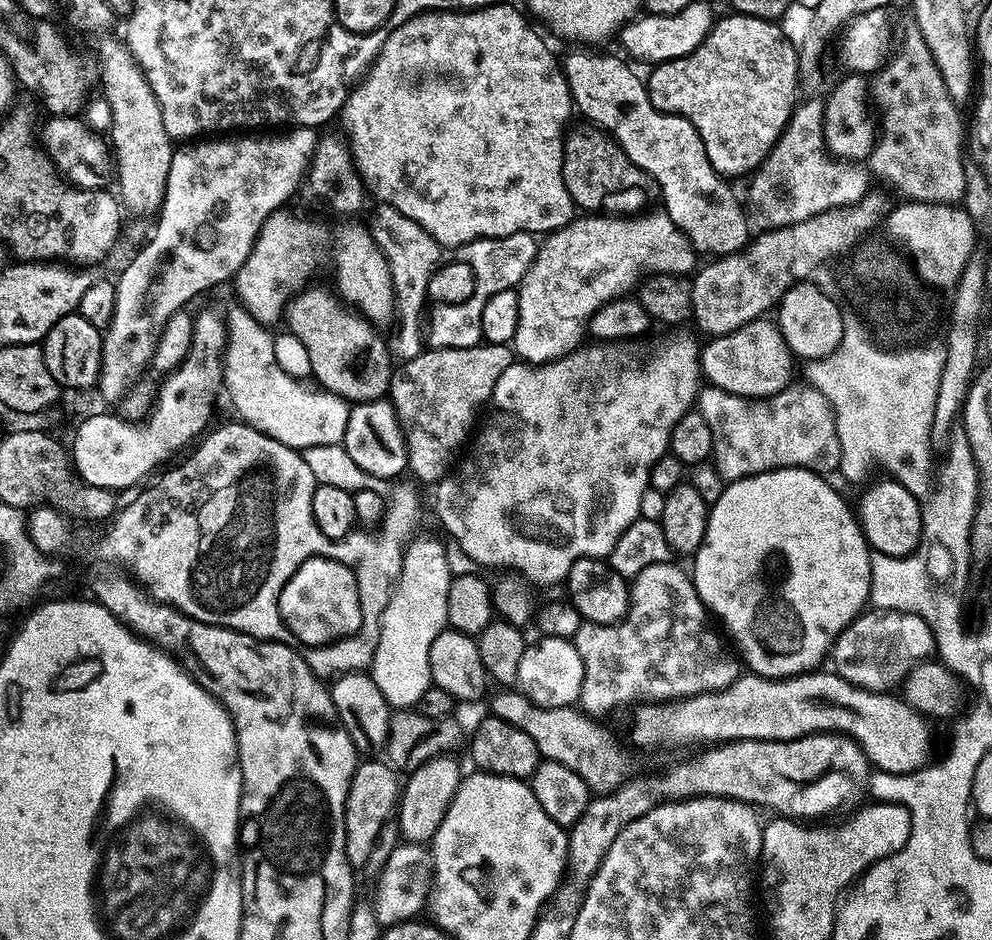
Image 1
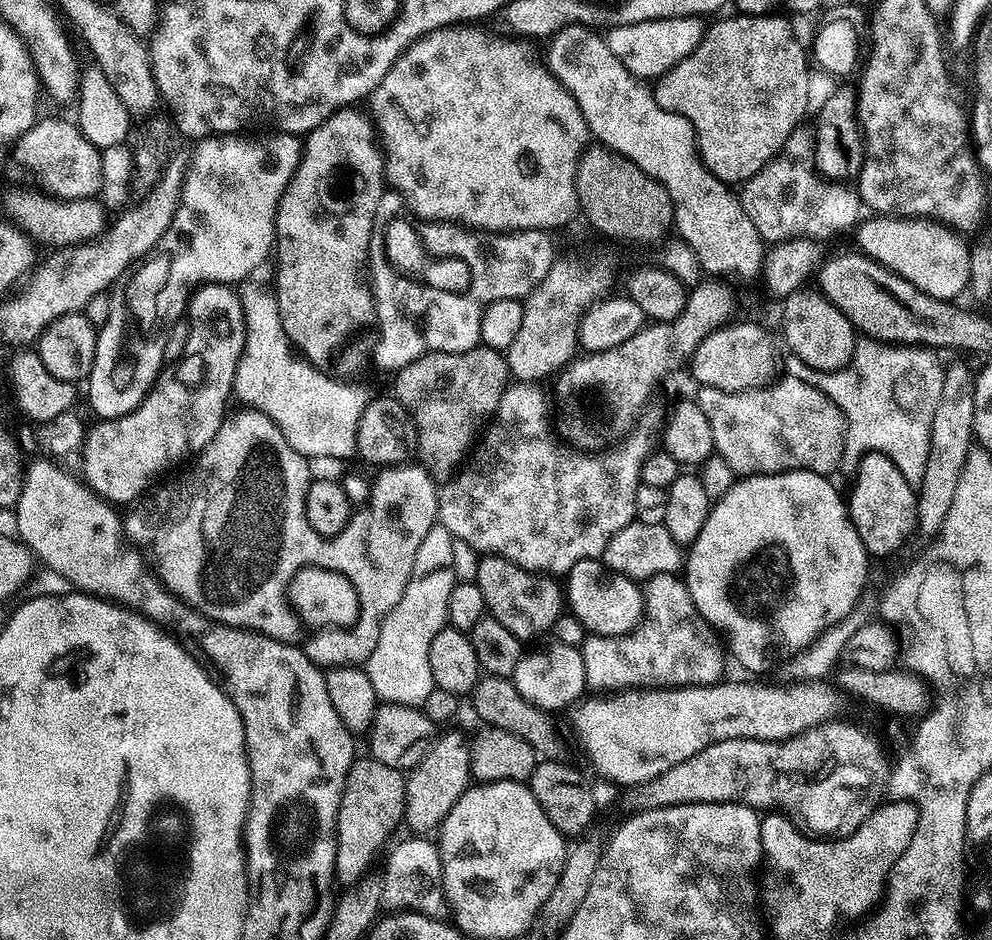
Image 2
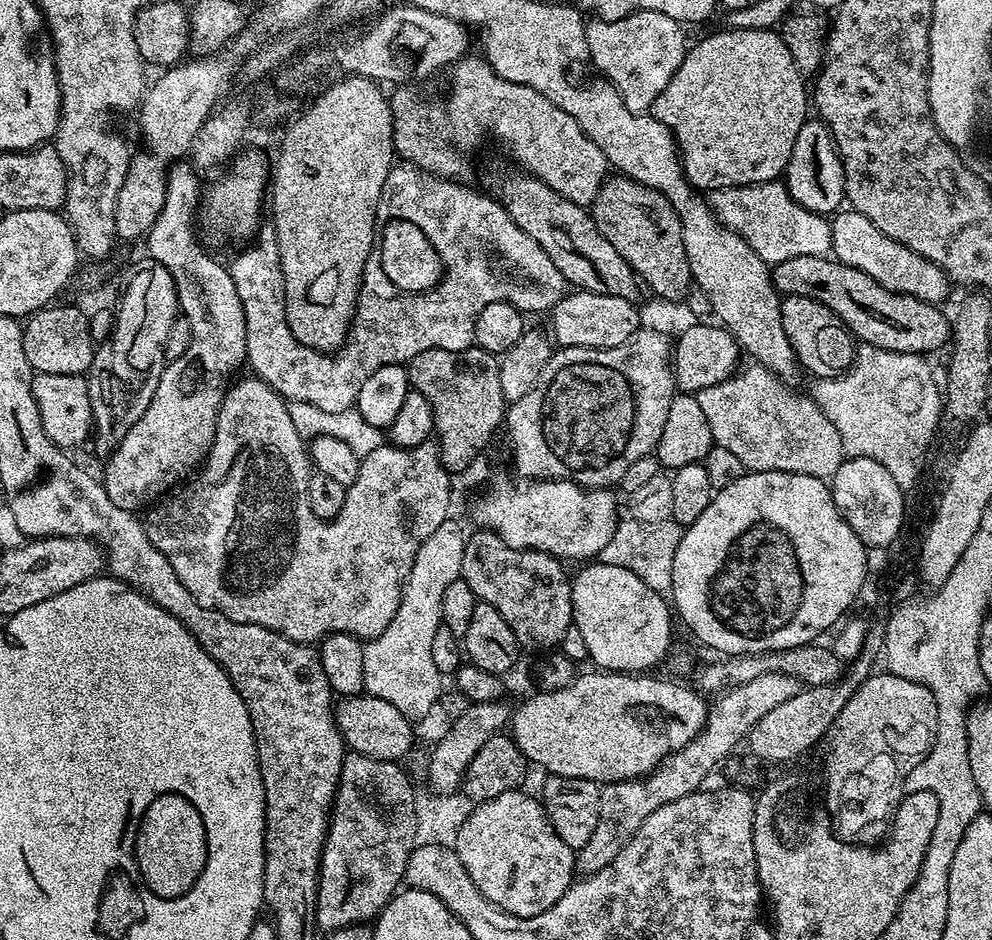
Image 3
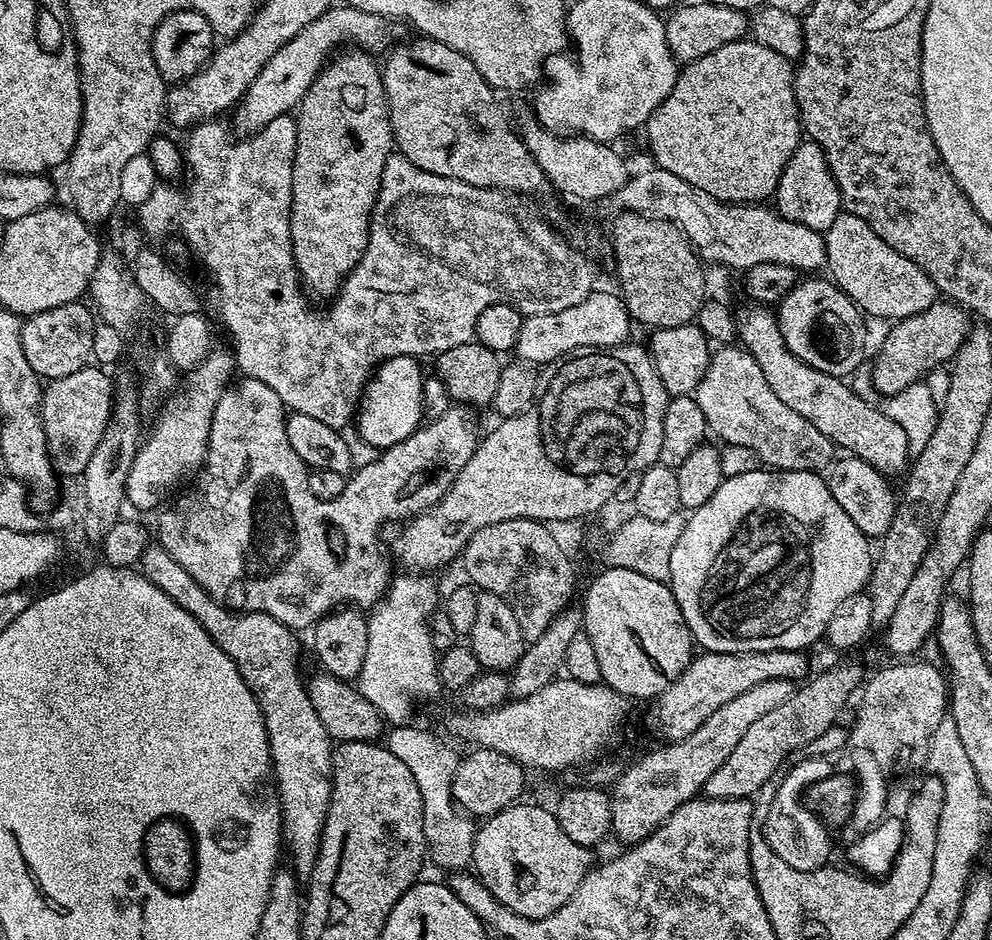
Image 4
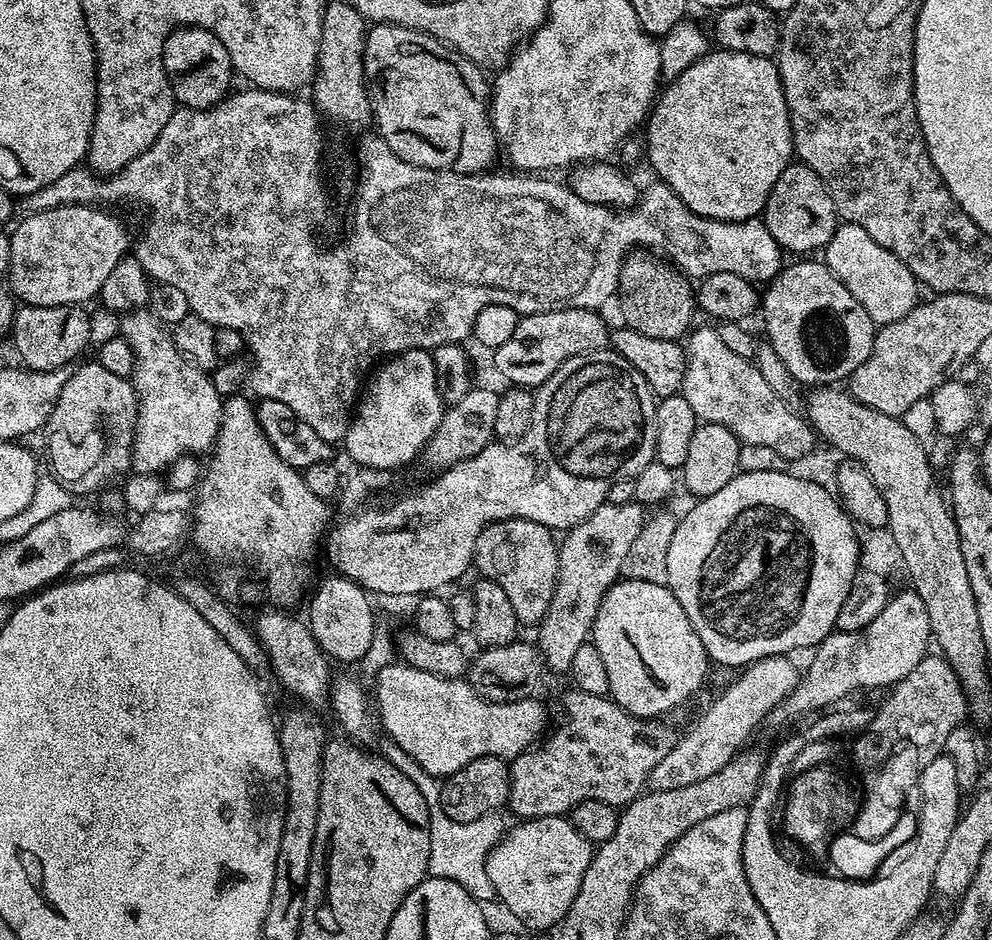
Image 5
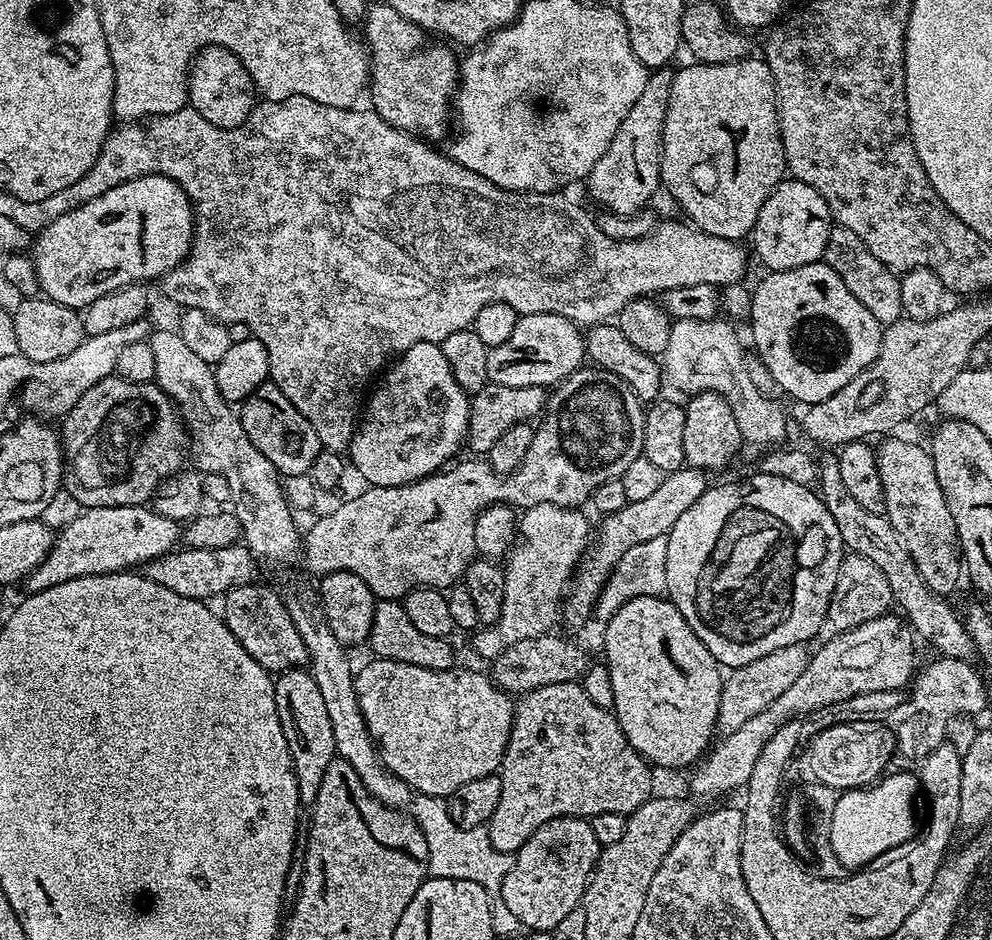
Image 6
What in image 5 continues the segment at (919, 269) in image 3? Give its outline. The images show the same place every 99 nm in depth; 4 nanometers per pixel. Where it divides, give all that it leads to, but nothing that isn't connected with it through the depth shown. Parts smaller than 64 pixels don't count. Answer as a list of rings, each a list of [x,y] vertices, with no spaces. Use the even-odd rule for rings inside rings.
[[[837,223],[834,234],[828,245],[822,250],[822,262],[862,302],[862,310],[870,314],[873,324],[889,324],[898,322],[898,318],[906,318],[910,310],[918,302],[916,275],[907,268],[886,246],[878,246],[866,230],[857,224]]]

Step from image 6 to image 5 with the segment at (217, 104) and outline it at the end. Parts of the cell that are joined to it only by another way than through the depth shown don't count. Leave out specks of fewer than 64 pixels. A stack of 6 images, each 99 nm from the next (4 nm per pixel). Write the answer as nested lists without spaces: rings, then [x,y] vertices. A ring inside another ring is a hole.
[[[195,26],[172,29],[162,46],[162,62],[177,105],[203,110],[213,108],[229,95],[234,77],[230,54],[210,30]]]

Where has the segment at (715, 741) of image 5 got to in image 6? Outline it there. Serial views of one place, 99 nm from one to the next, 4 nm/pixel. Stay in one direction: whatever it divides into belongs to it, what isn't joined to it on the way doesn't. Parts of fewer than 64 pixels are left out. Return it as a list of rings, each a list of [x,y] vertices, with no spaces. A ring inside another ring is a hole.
[[[805,645],[782,646],[779,650],[770,650],[770,654],[762,654],[762,658],[754,658],[754,662],[746,662],[746,666],[731,669],[724,676],[722,686],[722,702],[718,708],[716,719],[717,729],[727,734],[738,730],[754,714],[759,714],[770,706],[770,702],[778,699],[799,677],[802,670],[806,670],[810,652]]]

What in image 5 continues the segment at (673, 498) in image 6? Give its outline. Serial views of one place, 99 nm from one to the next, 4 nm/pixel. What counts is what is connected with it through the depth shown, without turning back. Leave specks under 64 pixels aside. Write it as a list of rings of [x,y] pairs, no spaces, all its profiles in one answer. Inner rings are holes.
[[[605,502],[598,506],[598,510],[594,510],[594,514],[590,514],[590,518],[567,529],[565,536],[568,537],[559,541],[560,565],[556,589],[550,598],[549,609],[538,625],[538,647],[544,655],[545,665],[551,671],[553,668],[556,672],[567,673],[574,653],[583,644],[589,643],[598,606],[602,606],[606,590],[610,590],[610,586],[621,579],[622,558],[626,558],[631,543],[645,526],[644,512],[646,508],[643,504]]]

